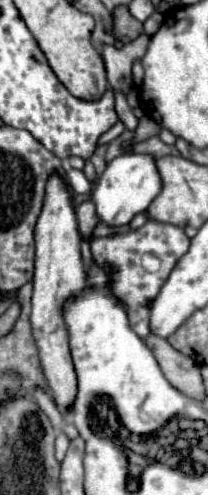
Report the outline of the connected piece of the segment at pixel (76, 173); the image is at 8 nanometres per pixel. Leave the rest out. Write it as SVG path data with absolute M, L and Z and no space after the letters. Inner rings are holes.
M71 168L71 170L67 170L67 178L69 178L69 184L71 184L71 188L73 188L75 194L89 194L91 184L89 184L87 176L83 174L83 170Z

